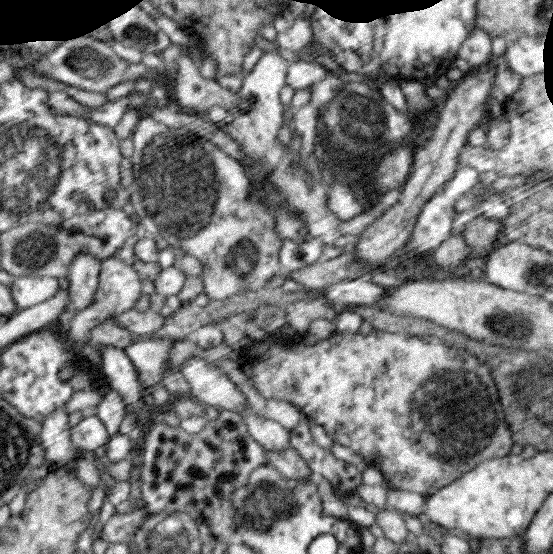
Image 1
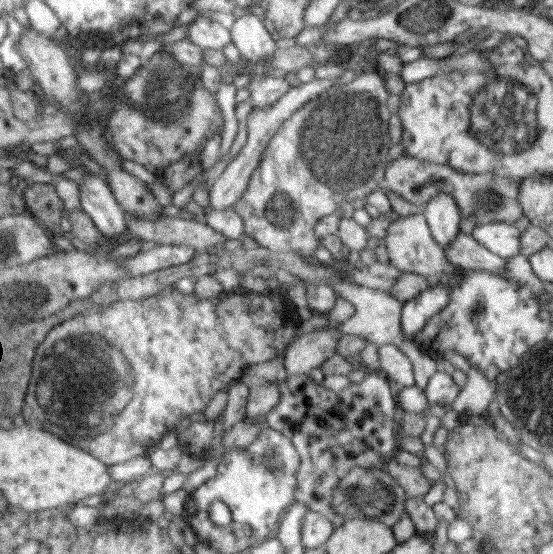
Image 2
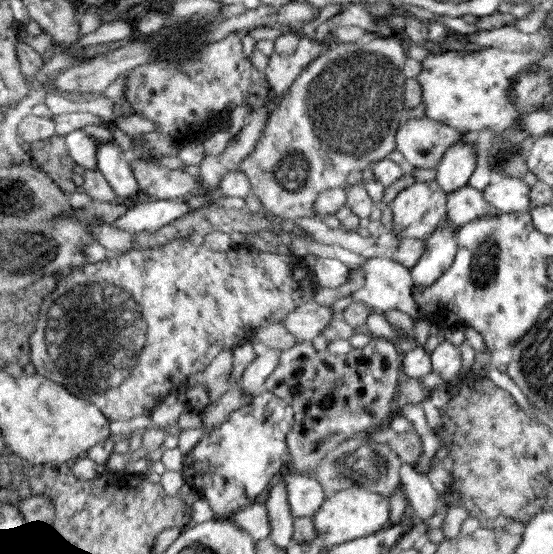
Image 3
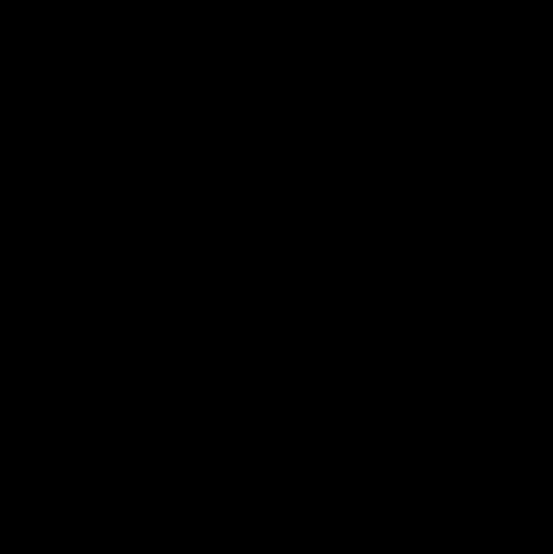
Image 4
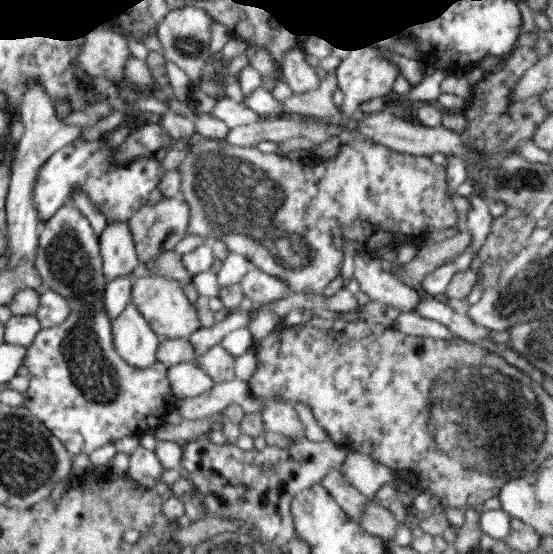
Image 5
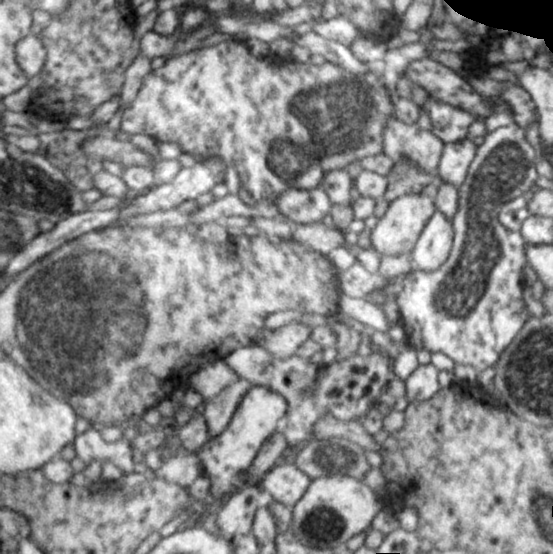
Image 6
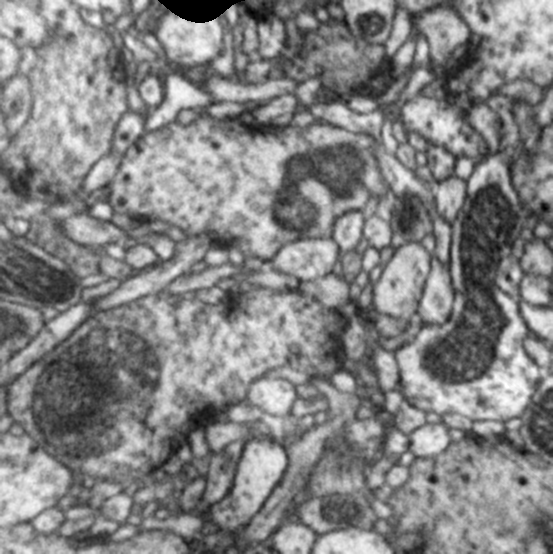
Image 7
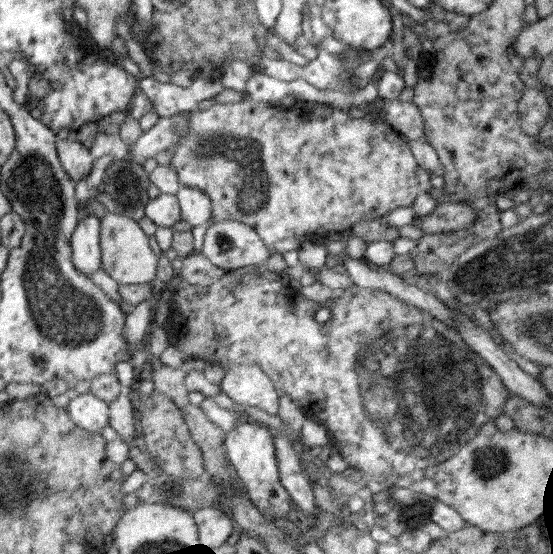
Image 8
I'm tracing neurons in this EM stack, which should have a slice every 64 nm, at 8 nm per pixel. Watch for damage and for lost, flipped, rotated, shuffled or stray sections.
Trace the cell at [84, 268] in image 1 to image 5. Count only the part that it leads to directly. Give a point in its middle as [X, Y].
[117, 258]

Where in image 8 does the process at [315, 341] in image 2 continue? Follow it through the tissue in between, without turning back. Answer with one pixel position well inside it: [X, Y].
[246, 384]

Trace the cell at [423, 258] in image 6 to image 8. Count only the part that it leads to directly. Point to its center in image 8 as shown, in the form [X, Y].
[83, 241]

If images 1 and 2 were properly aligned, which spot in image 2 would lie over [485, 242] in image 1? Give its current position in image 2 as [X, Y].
[39, 213]

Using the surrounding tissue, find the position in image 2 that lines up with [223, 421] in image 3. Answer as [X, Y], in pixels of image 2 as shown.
[229, 462]

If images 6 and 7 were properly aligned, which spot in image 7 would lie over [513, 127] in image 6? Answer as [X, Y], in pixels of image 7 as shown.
[493, 163]

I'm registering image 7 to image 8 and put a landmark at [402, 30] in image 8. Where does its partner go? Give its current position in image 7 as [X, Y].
[147, 34]

